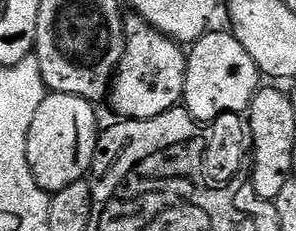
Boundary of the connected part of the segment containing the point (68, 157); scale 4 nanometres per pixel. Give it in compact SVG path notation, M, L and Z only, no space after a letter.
M67 93L46 94L45 100L39 105L27 137L27 161L35 181L46 193L67 189L67 185L90 174L93 160L98 156L99 126L93 111L96 111L94 104Z

